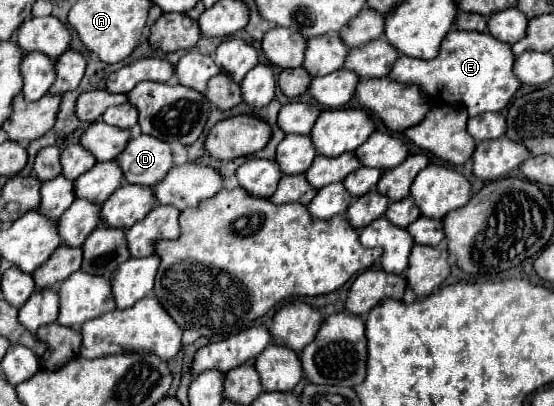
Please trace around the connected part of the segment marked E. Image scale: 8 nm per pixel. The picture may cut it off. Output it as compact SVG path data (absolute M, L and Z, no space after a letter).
M451 29L439 49L439 55L431 61L411 61L411 57L397 57L389 77L399 83L417 85L419 91L435 101L447 105L463 105L469 117L477 117L489 111L503 111L519 89L519 81L513 75L511 45L497 41L489 33L471 33Z

